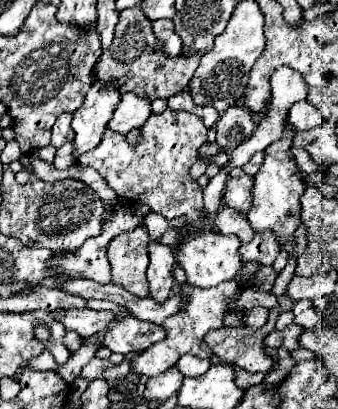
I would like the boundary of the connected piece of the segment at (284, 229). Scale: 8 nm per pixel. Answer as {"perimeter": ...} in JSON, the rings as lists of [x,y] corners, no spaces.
{"perimeter":[[[286,122],[286,130],[282,140],[270,144],[264,152],[264,164],[260,168],[260,172],[256,174],[256,184],[254,184],[254,202],[252,202],[252,210],[248,212],[248,220],[250,226],[256,232],[264,232],[270,230],[274,232],[280,250],[288,252],[288,258],[294,254],[294,246],[296,246],[296,230],[300,226],[300,196],[304,192],[304,182],[300,180],[300,172],[298,166],[294,164],[294,160],[288,156],[290,150],[290,142],[292,142],[292,128]]]}

